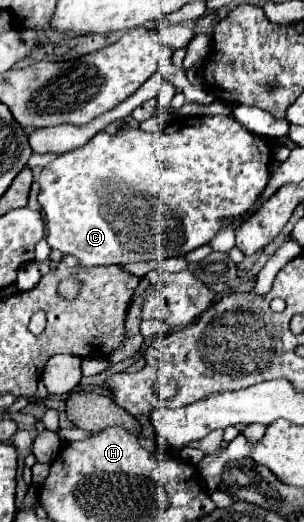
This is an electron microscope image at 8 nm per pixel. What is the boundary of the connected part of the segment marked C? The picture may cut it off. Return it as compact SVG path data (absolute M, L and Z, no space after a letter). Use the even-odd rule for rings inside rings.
M177 116L173 118L161 132L151 134L143 130L129 130L117 136L111 136L107 132L95 134L85 146L75 148L71 152L61 154L57 160L47 164L39 178L39 204L47 218L47 242L51 248L61 250L63 254L73 254L81 260L83 266L109 266L109 264L129 264L129 262L141 262L141 260L165 260L171 256L185 256L187 252L207 244L217 232L219 232L219 220L225 216L237 216L251 208L251 204L257 200L259 192L265 190L269 182L269 162L271 162L271 148L265 142L265 138L249 132L243 124L239 124L233 116Z

